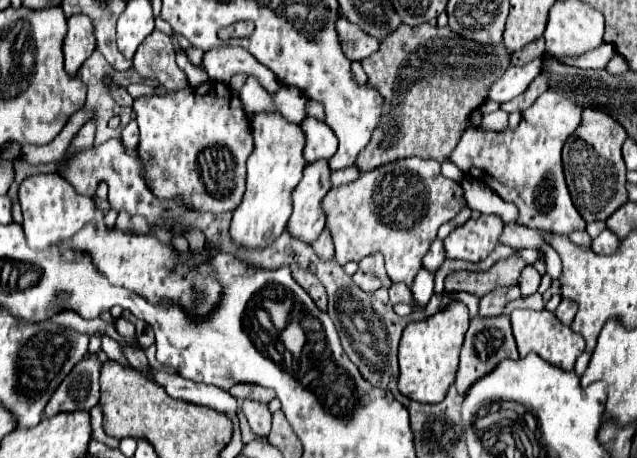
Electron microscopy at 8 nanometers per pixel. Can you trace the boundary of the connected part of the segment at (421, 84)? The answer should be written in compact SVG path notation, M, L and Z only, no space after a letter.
M402 23L396 31L390 31L380 41L378 51L362 61L368 83L378 87L390 103L386 103L382 127L356 159L360 173L402 157L446 159L456 147L462 129L466 129L468 115L484 103L490 83L508 65L510 51L504 45L478 45L448 27L432 27L430 23L410 27Z

